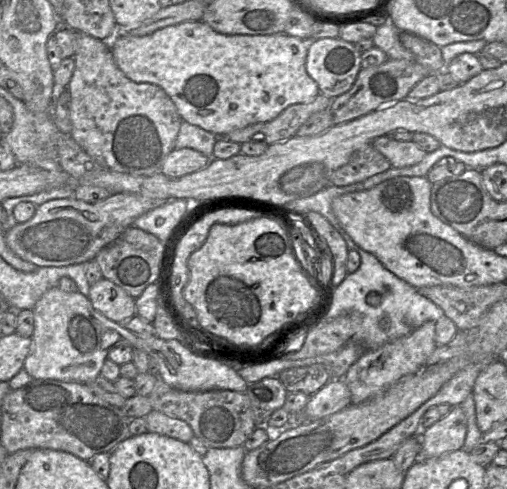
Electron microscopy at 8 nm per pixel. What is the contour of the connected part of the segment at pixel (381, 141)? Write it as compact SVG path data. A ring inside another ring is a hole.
M389 136L376 138L372 145L388 159L391 167L404 168L419 163L427 154L413 140L397 141Z

